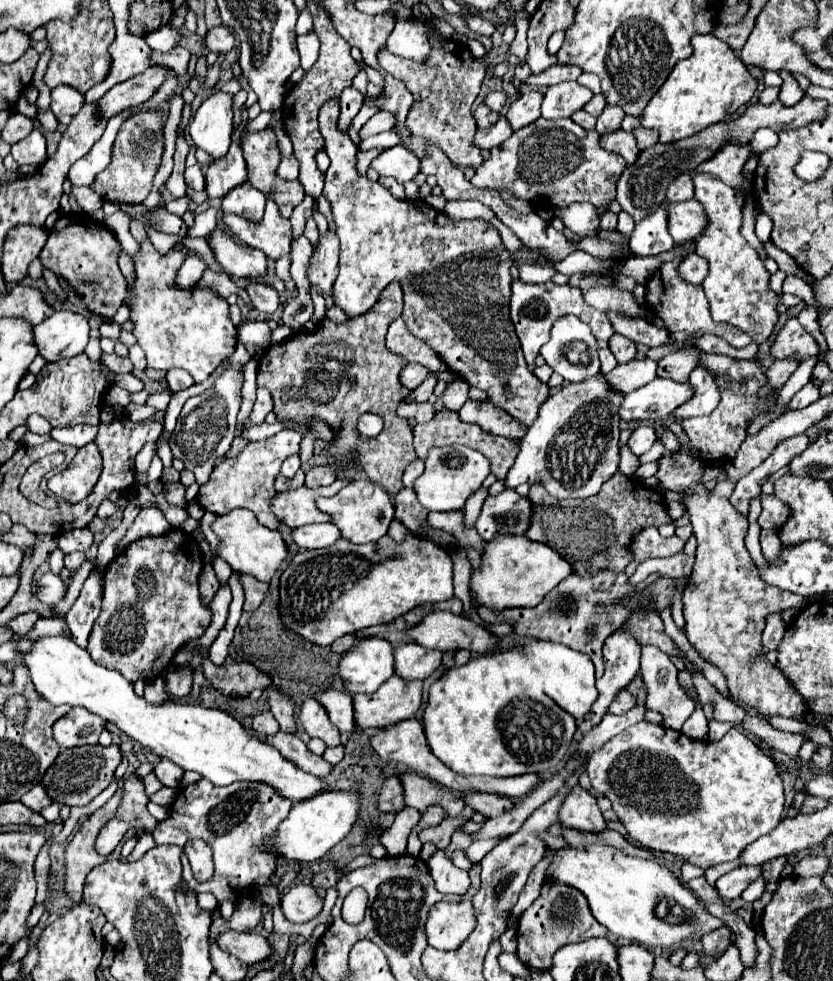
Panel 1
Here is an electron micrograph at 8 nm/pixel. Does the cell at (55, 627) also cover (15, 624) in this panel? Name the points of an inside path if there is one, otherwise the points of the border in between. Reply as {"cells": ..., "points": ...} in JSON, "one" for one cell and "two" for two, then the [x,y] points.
{"cells":"two","points":[[16,636],[26,635],[30,631],[32,631],[34,625],[36,624],[36,621],[38,621],[38,619],[40,619],[40,617],[42,616]]}

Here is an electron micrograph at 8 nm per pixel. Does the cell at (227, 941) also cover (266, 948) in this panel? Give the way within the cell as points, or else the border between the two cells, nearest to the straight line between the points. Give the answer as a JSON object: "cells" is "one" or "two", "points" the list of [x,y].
{"cells":"one","points":[[247,943]]}

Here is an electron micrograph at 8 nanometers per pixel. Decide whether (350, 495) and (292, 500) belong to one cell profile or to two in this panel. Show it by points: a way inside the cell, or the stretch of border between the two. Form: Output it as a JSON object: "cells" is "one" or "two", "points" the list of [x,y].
{"cells":"two","points":[[331,522],[331,515],[318,509],[317,500],[337,495],[347,484],[353,483],[354,478]]}

